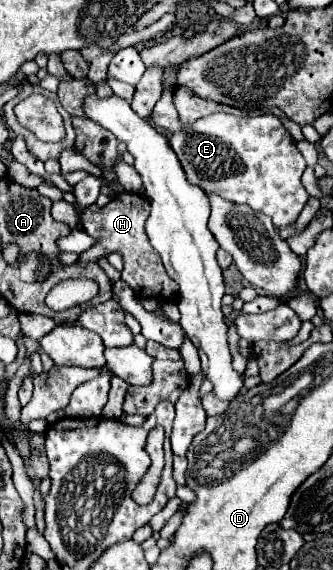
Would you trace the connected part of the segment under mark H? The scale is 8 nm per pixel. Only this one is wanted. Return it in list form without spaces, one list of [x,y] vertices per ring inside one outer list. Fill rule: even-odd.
[[[121,192],[113,196],[113,200],[103,208],[95,204],[91,208],[85,208],[85,212],[81,214],[83,230],[87,234],[93,234],[93,238],[97,238],[97,244],[89,248],[87,252],[83,252],[79,256],[79,262],[95,262],[97,258],[109,252],[121,252],[124,262],[121,279],[133,288],[133,292],[137,292],[137,298],[161,298],[163,296],[165,300],[173,300],[177,298],[179,290],[173,290],[175,282],[167,276],[159,260],[159,254],[151,248],[147,240],[147,234],[145,234],[147,216],[149,216],[147,198],[131,194],[131,192]]]

